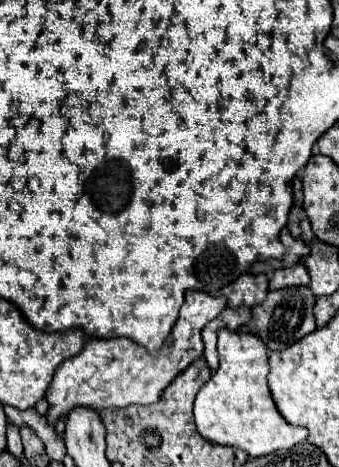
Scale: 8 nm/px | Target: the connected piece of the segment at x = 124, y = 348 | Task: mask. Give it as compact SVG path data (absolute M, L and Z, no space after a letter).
M189 290L185 292L185 302L181 306L179 320L175 322L167 342L157 354L149 354L143 346L129 338L87 338L81 354L65 360L53 376L53 382L47 390L49 402L49 422L61 418L61 414L71 412L75 406L87 406L95 410L103 408L125 408L129 404L153 404L161 398L161 392L171 384L171 380L183 372L191 362L201 358L203 326L217 318L219 312L227 306L227 298L213 298L207 292Z

